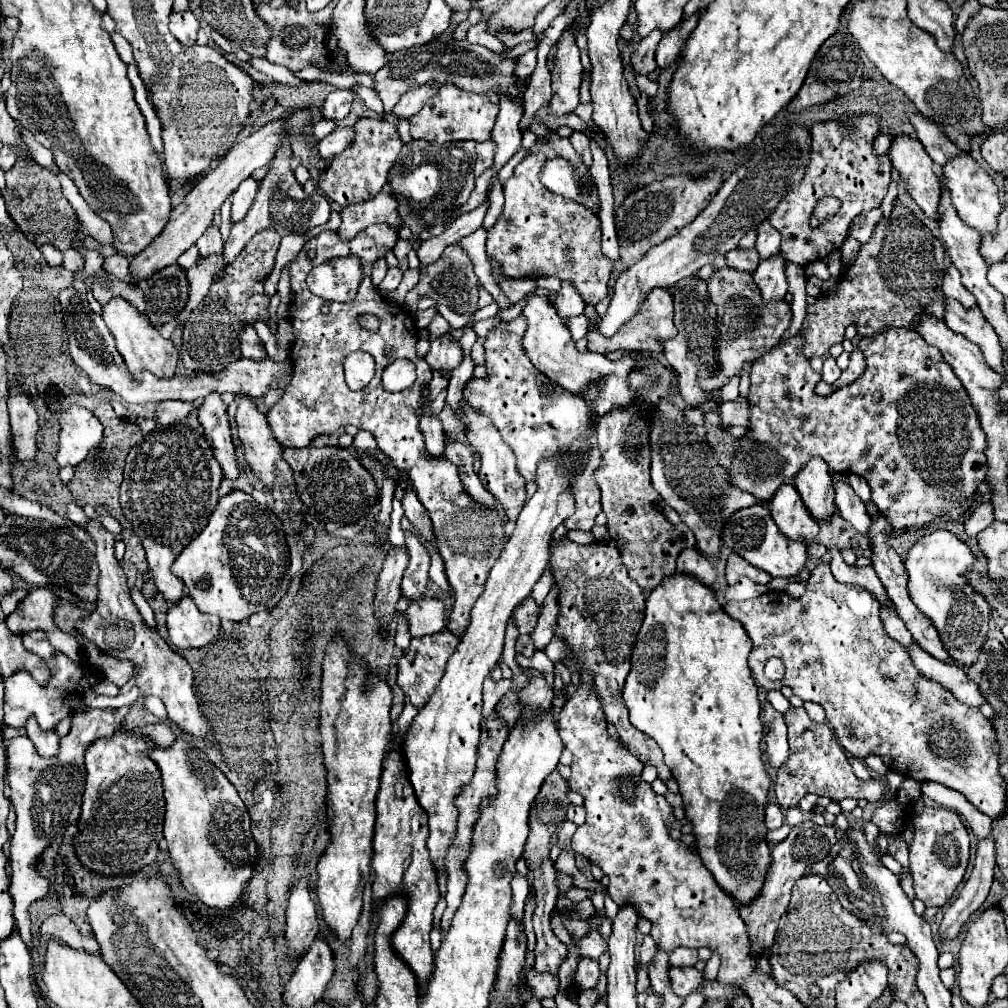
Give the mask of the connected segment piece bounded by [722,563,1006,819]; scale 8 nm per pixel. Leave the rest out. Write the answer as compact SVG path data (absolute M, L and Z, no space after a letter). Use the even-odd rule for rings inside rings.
M820 563L812 569L806 593L800 599L778 595L768 603L764 601L766 599L762 595L748 601L726 601L722 605L732 619L742 623L752 639L748 663L758 685L768 691L788 685L802 701L822 705L834 735L844 751L852 753L852 757L864 759L866 755L876 753L882 757L886 767L902 773L904 777L912 777L916 781L936 781L962 793L978 811L992 819L1006 813L1006 783L1000 775L1000 745L996 741L996 729L980 713L980 709L960 703L946 687L920 675L910 659L910 653L884 631L880 603L870 591L838 583L830 573L830 567ZM770 657L778 657L784 663L786 675L782 681L766 679L764 665Z

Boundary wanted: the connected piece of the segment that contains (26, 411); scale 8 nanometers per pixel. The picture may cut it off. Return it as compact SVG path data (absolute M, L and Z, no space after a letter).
M18 387L10 391L8 399L8 413L10 413L10 427L12 427L12 439L16 453L20 461L32 461L32 455L36 451L34 439L38 431L38 413L30 403L30 397L20 393Z

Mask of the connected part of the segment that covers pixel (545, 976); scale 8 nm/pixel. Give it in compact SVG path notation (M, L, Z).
M534 967L526 973L526 989L538 1001L548 999L548 997L556 997L558 987L560 987L560 981L550 973L538 973L538 971L534 971Z

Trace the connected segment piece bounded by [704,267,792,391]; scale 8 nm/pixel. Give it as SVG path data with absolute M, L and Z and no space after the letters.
M720 269L714 273L712 279L708 279L708 291L712 301L718 307L718 329L720 329L720 339L718 339L718 355L720 355L720 373L718 377L704 379L706 391L722 389L732 375L740 373L746 361L754 361L768 353L772 347L780 343L782 333L788 329L792 311L786 301L776 301L776 303L764 303L760 299L760 291L756 283L752 281L752 275L744 275L740 271L728 271Z

